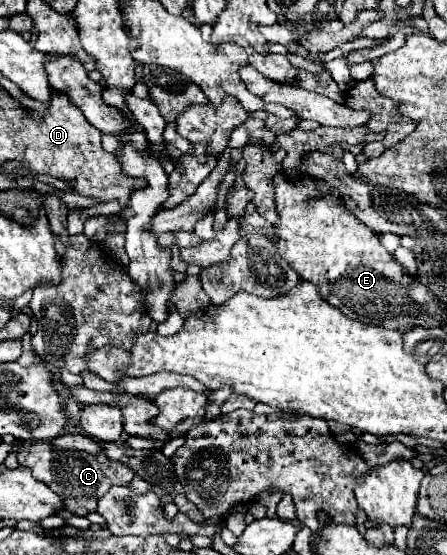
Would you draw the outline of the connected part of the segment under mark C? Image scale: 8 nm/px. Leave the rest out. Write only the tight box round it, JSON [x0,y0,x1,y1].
[18,444,134,516]

